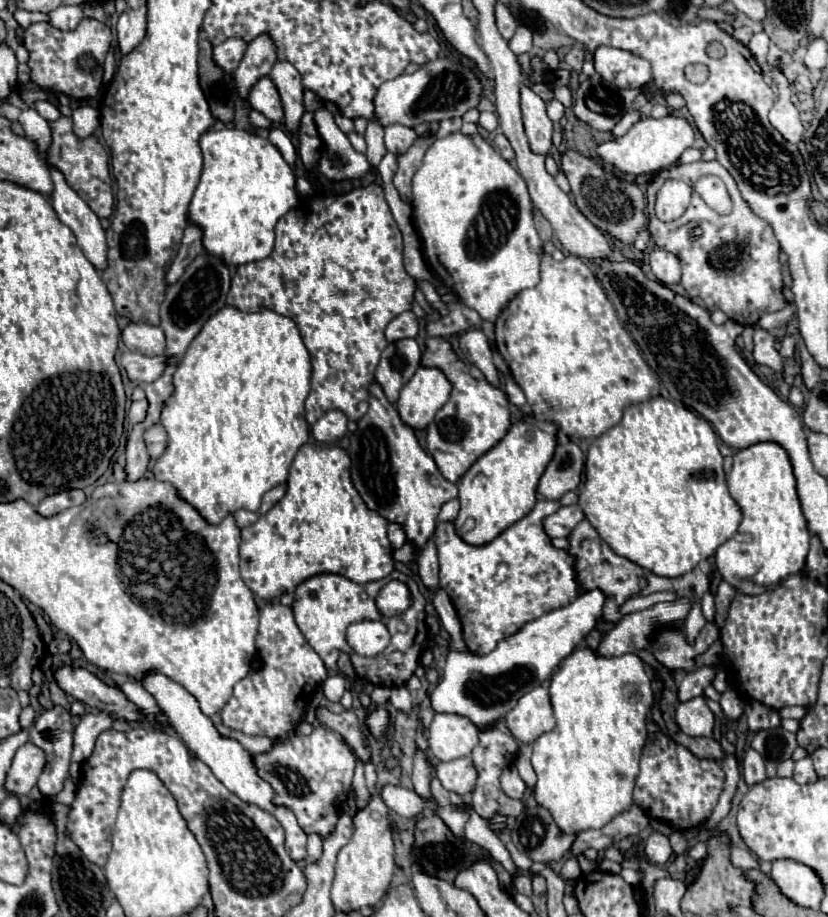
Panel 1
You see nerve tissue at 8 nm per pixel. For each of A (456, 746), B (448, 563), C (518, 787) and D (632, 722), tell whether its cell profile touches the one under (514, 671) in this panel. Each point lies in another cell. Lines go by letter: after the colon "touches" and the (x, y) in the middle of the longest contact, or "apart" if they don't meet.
A: touches (461, 714)
B: touches (522, 626)
C: apart
D: touches (559, 664)

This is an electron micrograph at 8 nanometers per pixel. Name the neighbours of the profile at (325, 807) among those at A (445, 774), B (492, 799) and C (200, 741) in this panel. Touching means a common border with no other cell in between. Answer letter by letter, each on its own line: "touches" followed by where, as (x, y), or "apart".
A: apart
B: apart
C: touches (274, 796)

